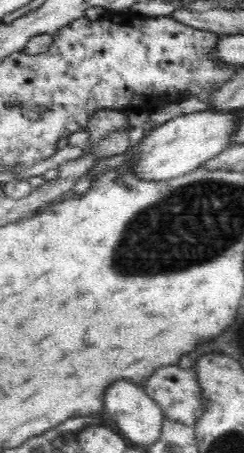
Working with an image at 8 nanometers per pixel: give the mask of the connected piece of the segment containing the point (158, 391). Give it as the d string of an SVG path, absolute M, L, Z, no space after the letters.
M162 367L152 377L148 377L142 385L144 391L161 407L165 417L184 425L196 425L204 402L200 400L200 384L196 384L196 370L182 367Z

